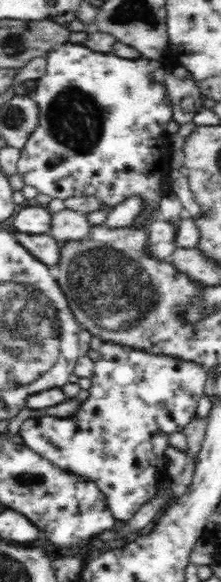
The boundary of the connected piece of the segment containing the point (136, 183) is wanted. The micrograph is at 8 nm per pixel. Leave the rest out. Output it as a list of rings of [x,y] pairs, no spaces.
[[[66,43],[46,55],[47,67],[45,73],[38,79],[38,89],[32,93],[30,97],[37,103],[37,110],[39,117],[35,128],[27,137],[26,143],[20,150],[20,157],[16,163],[16,173],[22,178],[24,184],[35,187],[39,193],[45,193],[52,198],[59,197],[61,199],[80,197],[85,198],[90,194],[98,194],[105,205],[116,206],[121,203],[128,195],[134,193],[139,194],[144,200],[144,204],[152,203],[158,206],[158,201],[161,197],[160,181],[162,181],[162,173],[168,170],[160,170],[162,161],[167,162],[167,156],[170,154],[167,149],[167,143],[161,141],[162,135],[165,135],[163,125],[171,120],[171,111],[169,106],[169,99],[167,98],[167,91],[163,84],[163,75],[165,69],[161,61],[154,58],[142,59],[142,61],[132,61],[132,59],[122,59],[110,52],[92,51],[84,45],[76,45],[76,43]]]

